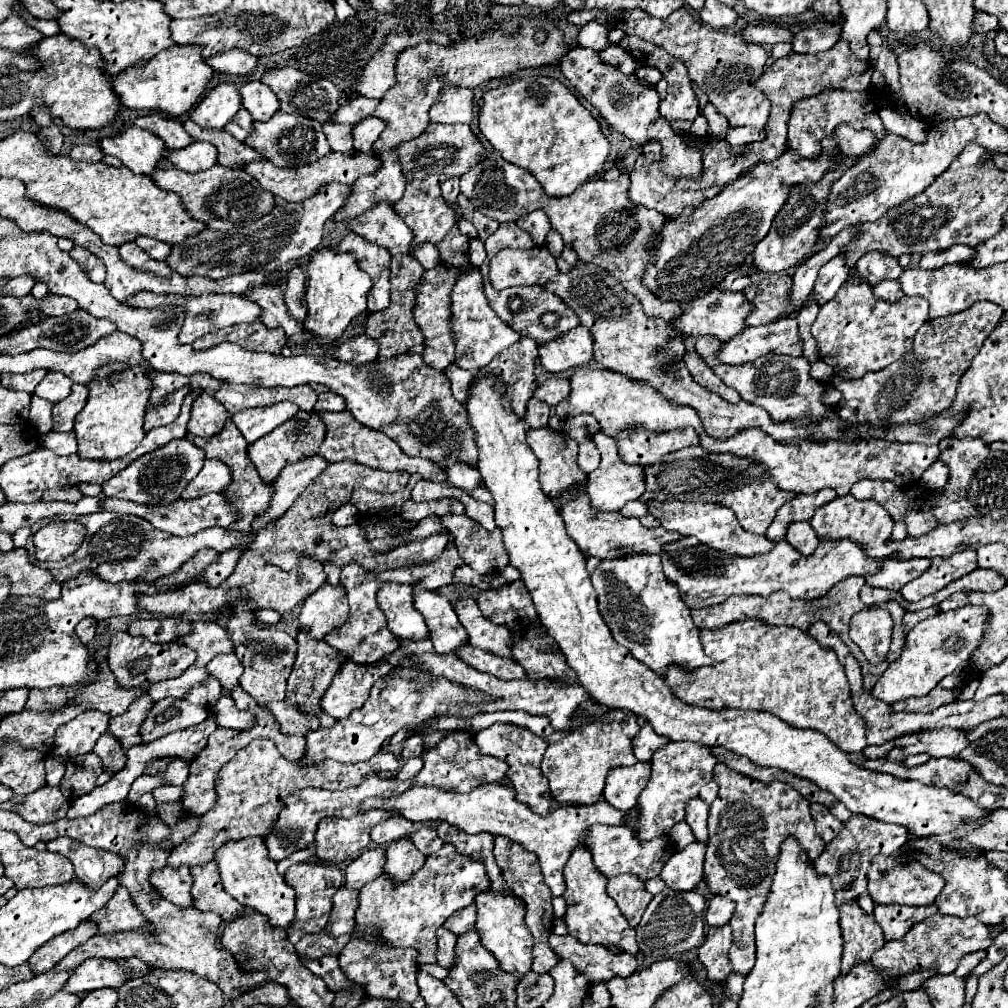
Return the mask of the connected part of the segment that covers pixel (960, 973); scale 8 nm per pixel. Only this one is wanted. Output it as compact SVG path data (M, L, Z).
M976 951L973 953L968 953L961 959L961 963L959 963L959 967L957 967L957 971L955 971L955 975L957 977L967 977L977 965L983 961L986 957L986 951Z

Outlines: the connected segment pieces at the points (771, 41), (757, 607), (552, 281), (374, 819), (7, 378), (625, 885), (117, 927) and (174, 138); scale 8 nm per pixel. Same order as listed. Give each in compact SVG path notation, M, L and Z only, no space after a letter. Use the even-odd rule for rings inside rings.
M749 23L745 25L745 29L741 31L743 41L751 41L751 43L759 43L759 45L775 45L775 43L791 43L793 41L793 33L785 27L777 27L777 25L763 25L763 23Z
M847 577L845 581L837 583L825 597L817 599L817 601L803 601L803 599L791 599L787 593L773 593L769 597L749 597L749 595L737 595L737 597L729 597L729 601L721 603L721 605L713 605L709 609L693 609L691 617L693 623L699 629L721 629L733 621L745 621L745 619L757 619L763 621L765 625L789 625L789 627L799 627L803 631L807 631L807 627L813 621L825 621L833 631L837 631L841 635L841 639L845 641L845 645L849 647L849 651L853 653L853 657L859 661L861 669L863 669L863 679L865 679L865 689L869 691L877 679L881 677L881 673L887 669L889 661L881 663L881 665L871 665L863 651L849 639L849 619L853 617L853 613L863 609L863 601L859 599L859 589L863 585L861 577Z
M533 247L533 249L503 249L499 251L489 265L489 277L495 289L505 287L541 285L553 293L557 293L565 305L569 305L577 315L581 325L585 325L593 333L593 351L595 361L609 371L617 371L631 381L645 381L665 399L691 407L697 411L703 429L713 439L729 439L743 429L757 427L771 435L775 441L783 441L789 445L799 445L801 441L827 441L839 439L849 429L847 423L837 417L835 409L829 409L821 421L807 421L807 419L793 419L777 423L765 413L765 409L751 405L747 401L729 403L723 397L713 395L705 387L693 381L689 375L683 355L685 355L685 341L665 341L665 327L669 325L661 317L649 317L639 299L613 277L603 267L593 263L577 263L569 273L561 273L555 265L555 257L549 253L547 247Z
M375 809L375 811L359 813L351 819L329 817L325 821L319 821L319 829L315 835L315 843L317 843L315 855L321 861L331 861L331 863L357 857L357 853L361 853L369 845L371 829L379 821L389 819L391 815L397 813Z
M29 371L23 375L1 375L1 383L13 391L27 391L33 393L39 381L47 375L47 371Z
M633 873L611 877L607 883L607 893L611 899L615 899L619 911L623 913L631 927L639 925L647 905L653 899L653 895L645 889L645 883Z
M123 885L117 887L115 897L109 899L109 903L91 917L91 921L97 923L99 935L113 933L113 931L133 931L145 927L145 917L137 913L137 907L131 903L131 897Z
M153 113L153 115L145 115L145 117L137 117L133 123L137 127L147 129L147 131L155 133L157 137L161 137L169 149L181 149L191 143L191 137L187 135L187 131L183 129L183 125L177 117Z

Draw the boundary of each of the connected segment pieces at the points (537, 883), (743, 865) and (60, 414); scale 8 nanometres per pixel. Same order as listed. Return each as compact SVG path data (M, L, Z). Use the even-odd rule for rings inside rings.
M495 837L495 861L503 873L503 879L507 883L507 887L527 905L527 915L525 921L529 925L529 931L533 935L533 965L531 969L535 973L549 973L549 969L553 965L557 965L557 955L553 953L553 949L549 947L549 935L553 929L553 909L551 909L551 891L543 881L543 873L537 861L537 855L521 849L521 845L515 845L515 841L509 841L507 837Z
M725 763L715 765L713 779L719 785L719 795L711 803L711 811L709 811L709 843L707 843L707 853L705 853L705 882L713 895L725 895L737 903L733 921L729 923L733 929L733 945L729 949L729 959L731 959L733 971L747 975L756 962L755 919L757 919L757 913L761 913L761 909L763 909L765 897L769 895L769 885L773 881L771 875L773 875L773 869L777 863L777 853L779 853L777 837L781 837L781 841L783 841L789 837L789 833L793 833L793 837L797 837L801 847L809 853L811 861L815 861L821 855L821 849L825 847L825 843L815 833L815 825L809 815L809 801L799 791L793 793L791 785L787 785L783 781L761 783L761 781L749 779L749 777L729 769Z
M75 383L71 395L53 405L53 431L73 431L75 415L85 407L87 393L87 385Z

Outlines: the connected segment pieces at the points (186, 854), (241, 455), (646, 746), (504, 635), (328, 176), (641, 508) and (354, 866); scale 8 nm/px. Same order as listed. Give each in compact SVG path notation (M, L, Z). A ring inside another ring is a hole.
M253 739L245 749L241 749L227 765L221 767L221 773L215 779L217 801L215 805L201 817L201 825L197 833L187 837L181 845L175 845L167 863L171 867L181 865L205 865L213 859L213 853L229 839L245 839L251 835L265 837L269 829L273 829L277 813L281 811L281 801L305 787L319 787L319 789L347 789L359 785L369 775L379 771L397 771L399 761L391 753L377 753L369 761L359 763L341 763L327 760L319 767L305 767L301 761L287 761L269 739Z
M227 419L225 427L221 433L209 437L209 439L203 439L203 437L193 437L193 443L205 451L207 459L219 459L223 461L229 469L231 469L231 483L227 485L227 489L223 491L223 495L233 503L233 509L237 513L237 521L231 523L227 527L227 531L241 531L241 533L247 533L247 529L251 529L251 521L253 517L265 513L265 509L269 507L269 497L271 497L271 485L269 483L263 483L261 477L257 477L257 471L253 469L253 463L249 461L245 449L247 449L247 441L245 437L241 435L241 431L237 429L237 425Z
M643 723L641 731L633 737L633 751L639 761L649 761L649 757L653 757L653 751L665 747L667 743L669 743L667 737L653 733L653 727L649 723Z
M461 599L455 605L457 617L467 631L467 639L473 647L479 647L489 653L499 653L501 657L511 659L511 629L501 625L493 625L493 621L485 619L473 599Z
M349 151L349 153L329 153L321 157L319 161L311 165L301 165L301 167L275 167L269 161L253 161L245 165L245 171L261 183L265 191L271 191L275 197L281 197L285 201L303 201L307 195L313 195L315 189L329 181L339 181L343 185L353 185L361 175L371 175L379 169L379 159L373 153L359 153L359 151Z
M631 501L629 505L625 505L621 509L621 513L623 513L623 517L643 517L643 515L647 515L647 509L645 509L645 503Z
M375 847L375 849L365 849L355 861L351 861L345 869L345 887L351 889L361 889L365 883L373 881L385 865L385 849Z

